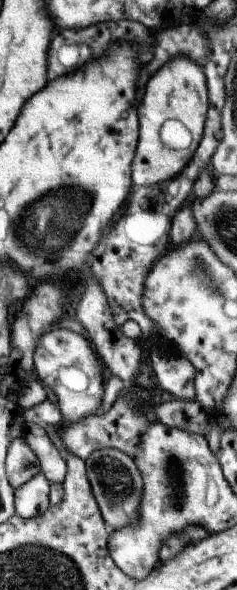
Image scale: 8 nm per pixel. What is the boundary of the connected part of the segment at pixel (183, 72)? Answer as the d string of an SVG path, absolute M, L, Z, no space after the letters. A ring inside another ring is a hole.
M174 58L158 68L150 76L144 88L144 106L140 102L138 106L138 146L132 158L131 184L132 187L141 187L164 182L176 176L186 164L196 150L200 139L202 138L204 121L206 116L206 104L208 104L206 79L202 68L194 64L188 58ZM164 120L178 120L191 134L192 142L190 148L186 150L172 150L164 148L160 144L158 132Z

